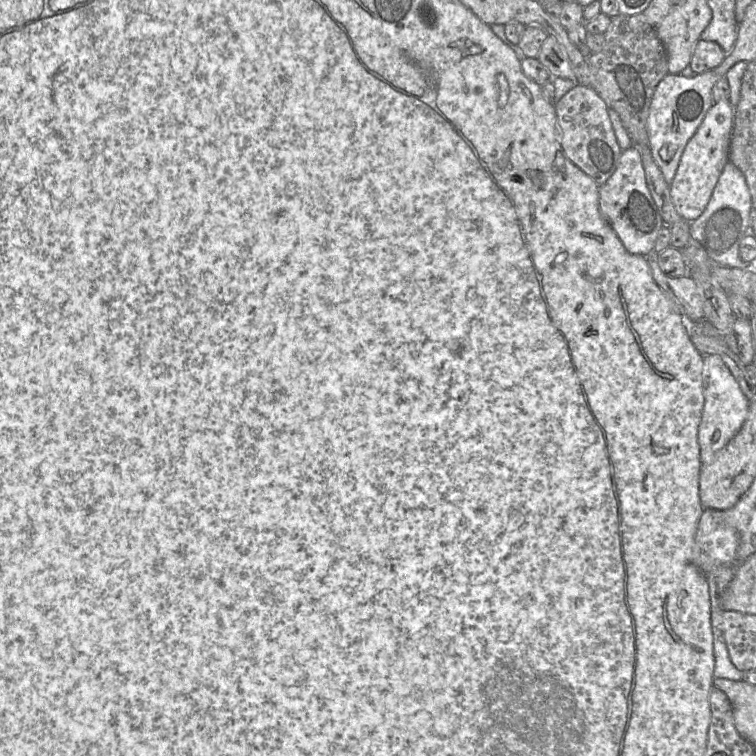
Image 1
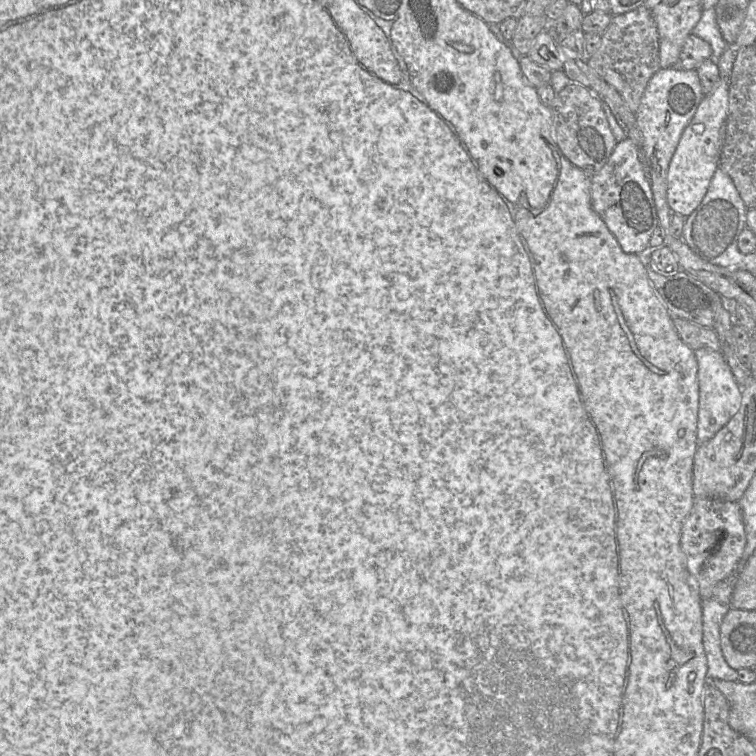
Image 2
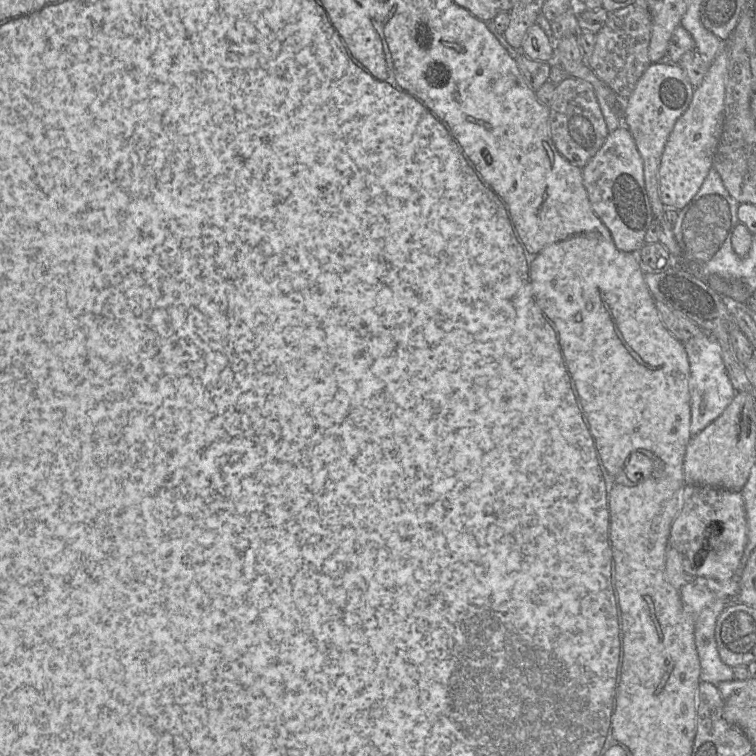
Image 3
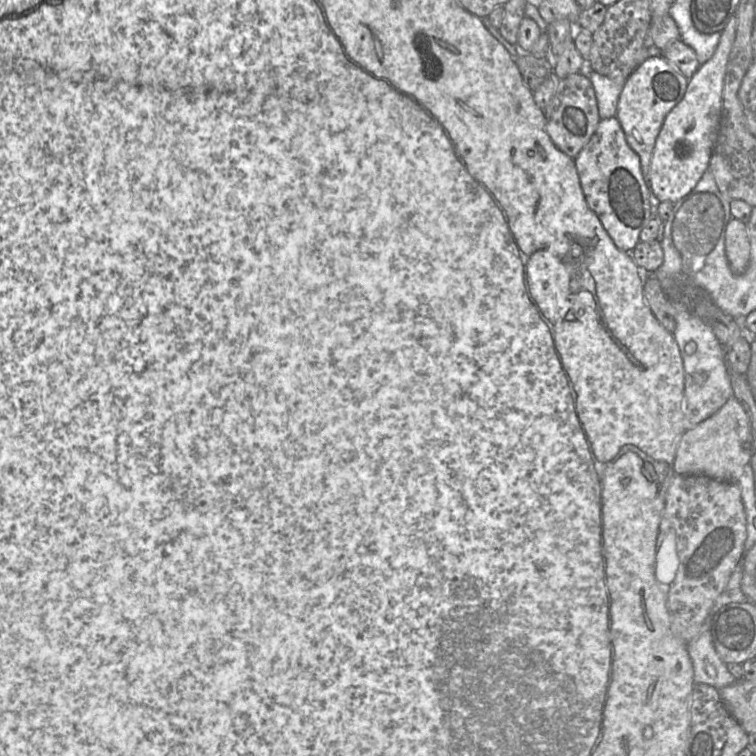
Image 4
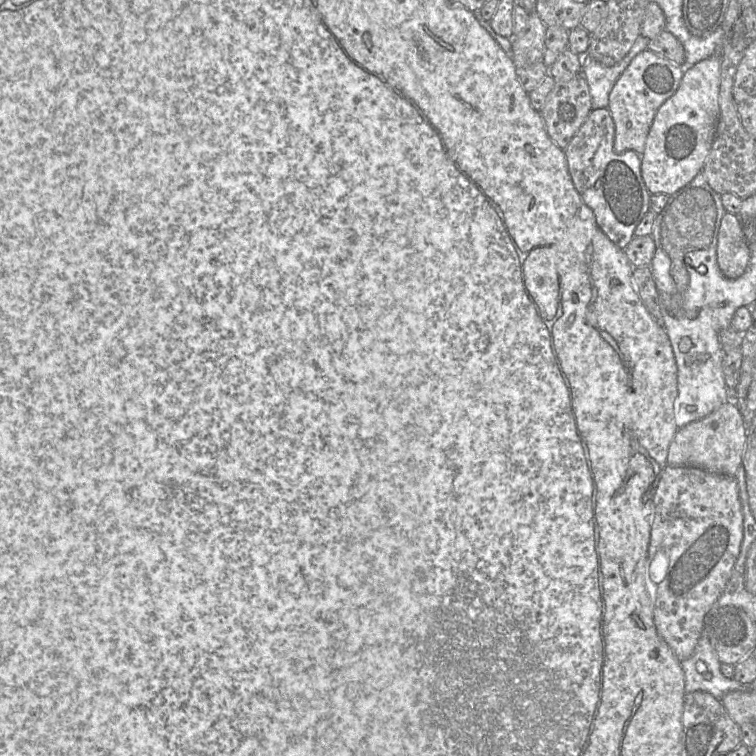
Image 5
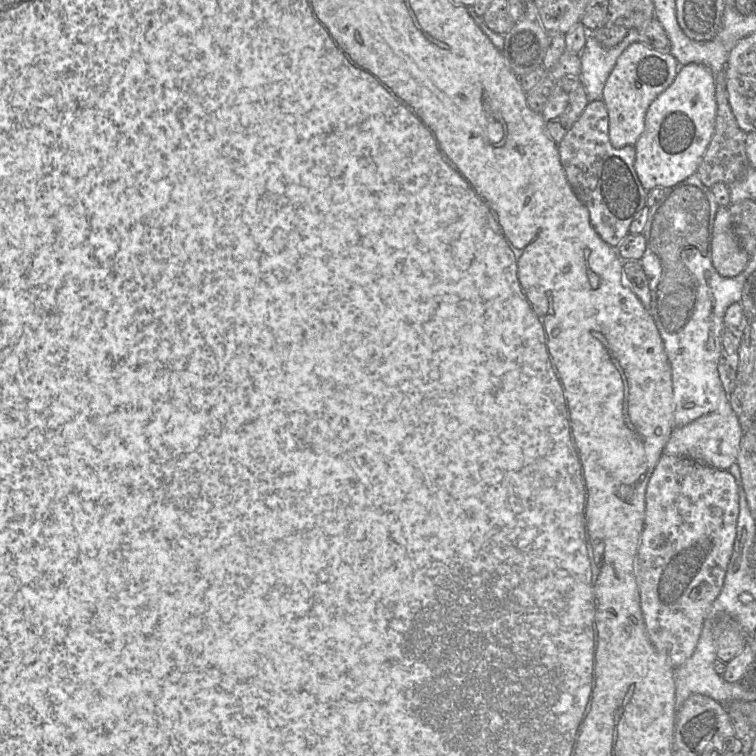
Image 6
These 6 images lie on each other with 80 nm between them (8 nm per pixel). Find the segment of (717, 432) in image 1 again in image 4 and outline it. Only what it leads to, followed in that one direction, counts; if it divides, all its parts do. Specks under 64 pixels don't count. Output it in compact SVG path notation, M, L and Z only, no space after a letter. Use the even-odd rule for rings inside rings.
M676 309L673 337L679 347L685 373L682 412L686 430L715 414L733 395L725 364L725 348L712 329L686 309Z

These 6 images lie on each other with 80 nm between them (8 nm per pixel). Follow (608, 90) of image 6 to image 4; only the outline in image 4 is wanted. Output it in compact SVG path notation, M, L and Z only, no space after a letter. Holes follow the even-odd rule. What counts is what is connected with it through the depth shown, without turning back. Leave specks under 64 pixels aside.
M661 55L645 59L623 84L615 118L619 121L626 141L639 156L643 175L648 177L649 166L657 136L666 115L682 100L688 79Z

